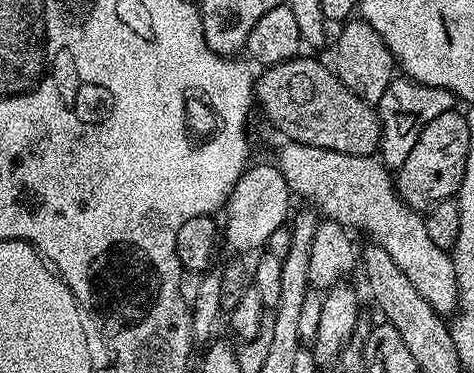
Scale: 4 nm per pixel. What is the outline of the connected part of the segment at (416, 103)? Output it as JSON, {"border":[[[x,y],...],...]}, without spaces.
{"border":[[[402,75],[391,80],[389,87],[385,87],[385,95],[381,95],[381,99],[377,102],[377,112],[381,123],[378,156],[383,164],[392,171],[398,171],[401,163],[405,163],[409,151],[413,151],[413,143],[417,143],[423,128],[434,117],[450,109],[455,109],[456,105],[455,94],[445,91],[441,87],[422,85]]]}

